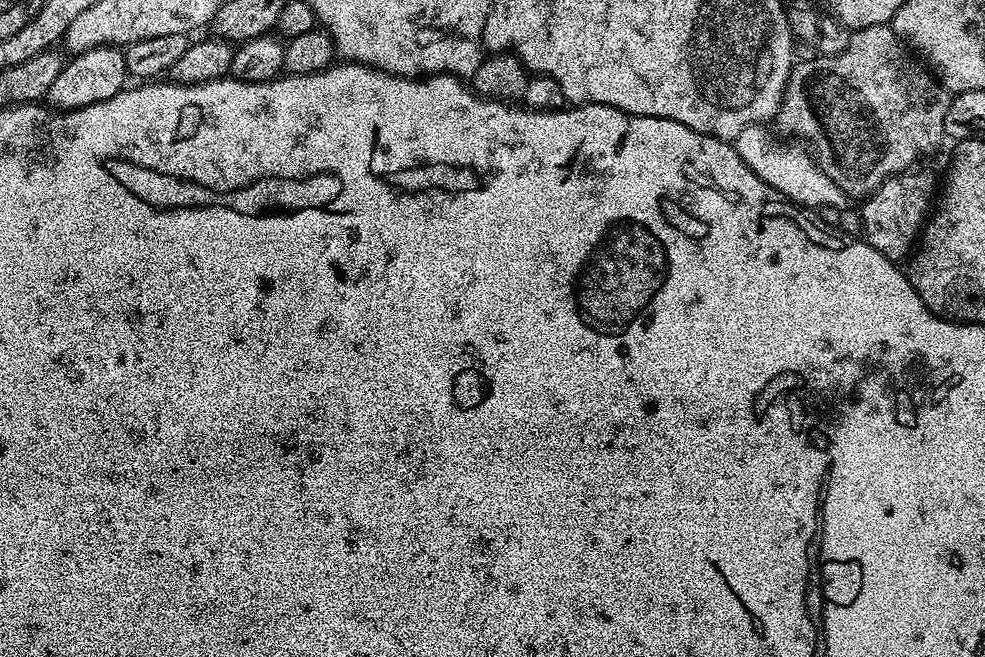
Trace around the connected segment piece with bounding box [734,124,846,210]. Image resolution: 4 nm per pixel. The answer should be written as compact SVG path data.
M751 124L746 126L746 130L742 130L742 134L738 134L734 141L738 158L742 158L742 162L746 162L746 166L750 166L750 170L754 170L754 174L758 174L762 182L766 182L786 199L805 210L840 208L846 203L842 189L834 182L830 182L830 178L826 178L811 151L803 143L788 142L783 148L782 145L772 141L773 133L771 131L768 133L766 129L764 124Z

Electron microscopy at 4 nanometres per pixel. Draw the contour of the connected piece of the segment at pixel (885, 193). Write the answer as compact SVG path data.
M916 171L900 172L890 177L882 182L882 186L878 186L878 190L863 197L861 203L864 204L860 208L863 239L870 246L874 246L878 254L893 262L907 261L913 255L938 192L938 180L928 172Z

